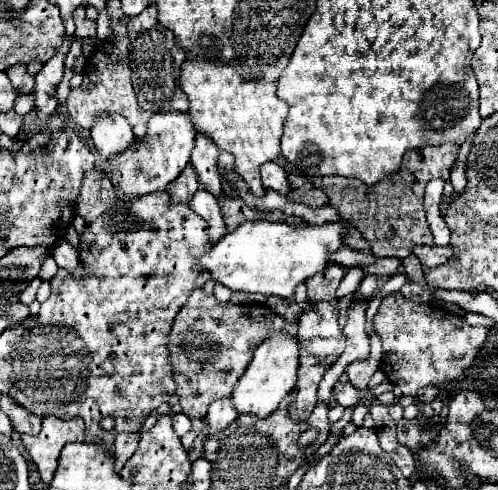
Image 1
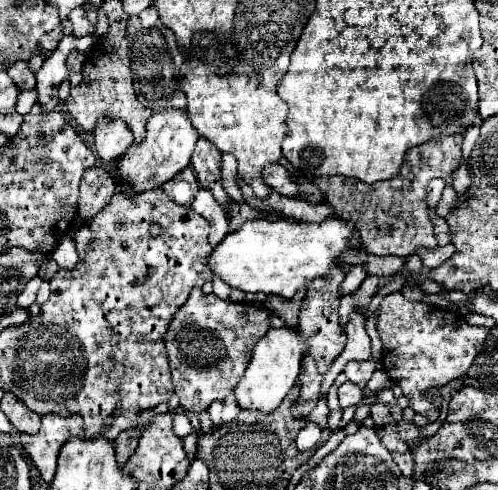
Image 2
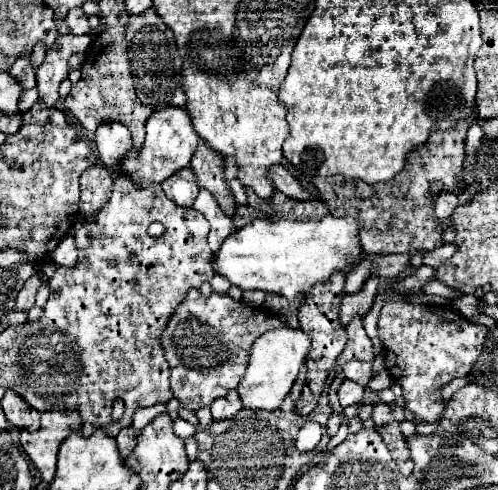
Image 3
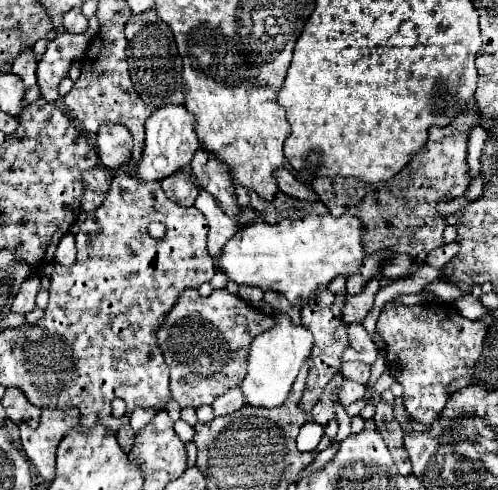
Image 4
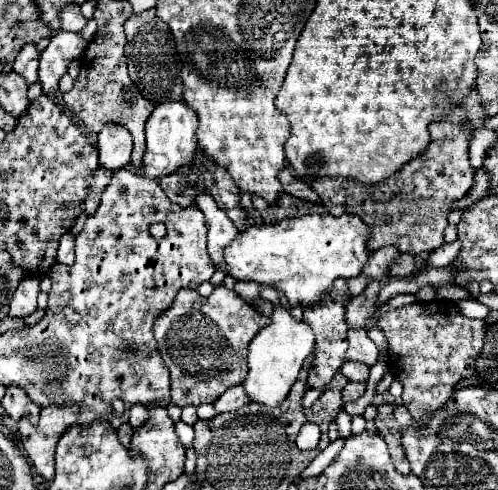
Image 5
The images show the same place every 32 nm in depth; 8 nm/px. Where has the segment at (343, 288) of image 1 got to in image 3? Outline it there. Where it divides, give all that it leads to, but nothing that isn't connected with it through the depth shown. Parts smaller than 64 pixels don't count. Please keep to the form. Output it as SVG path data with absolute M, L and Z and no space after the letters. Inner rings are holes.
M364 258L360 264L356 264L356 268L352 268L352 272L346 274L344 294L356 294L356 292L362 288L364 280L372 274L372 272L370 272L370 268L372 268L370 264L372 264L372 262L370 262L368 258Z

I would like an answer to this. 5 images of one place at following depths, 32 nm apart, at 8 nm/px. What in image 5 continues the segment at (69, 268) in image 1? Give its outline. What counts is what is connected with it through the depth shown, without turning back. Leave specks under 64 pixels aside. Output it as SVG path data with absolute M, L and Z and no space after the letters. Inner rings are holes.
M68 232L60 238L56 260L60 264L74 264L74 234L72 232Z

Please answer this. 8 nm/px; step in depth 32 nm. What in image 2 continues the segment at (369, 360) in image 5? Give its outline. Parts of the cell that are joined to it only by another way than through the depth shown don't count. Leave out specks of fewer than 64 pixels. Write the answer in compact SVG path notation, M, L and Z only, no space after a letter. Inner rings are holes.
M354 310L350 314L350 320L348 320L348 324L344 328L344 332L348 336L346 348L338 356L338 360L332 364L332 368L326 372L326 376L322 380L322 388L320 388L320 396L322 398L328 396L328 390L334 384L340 368L344 368L350 360L366 360L370 356L370 336L366 334L364 322L366 322L366 316L364 316L362 310Z

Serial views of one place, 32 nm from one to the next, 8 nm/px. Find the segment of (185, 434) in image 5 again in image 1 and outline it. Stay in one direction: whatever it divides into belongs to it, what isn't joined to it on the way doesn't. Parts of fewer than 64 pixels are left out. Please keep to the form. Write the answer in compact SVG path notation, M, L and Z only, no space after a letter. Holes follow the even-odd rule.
M182 412L180 414L174 414L172 420L174 420L174 432L178 436L184 436L186 432L190 432L190 418L186 414L182 414Z

